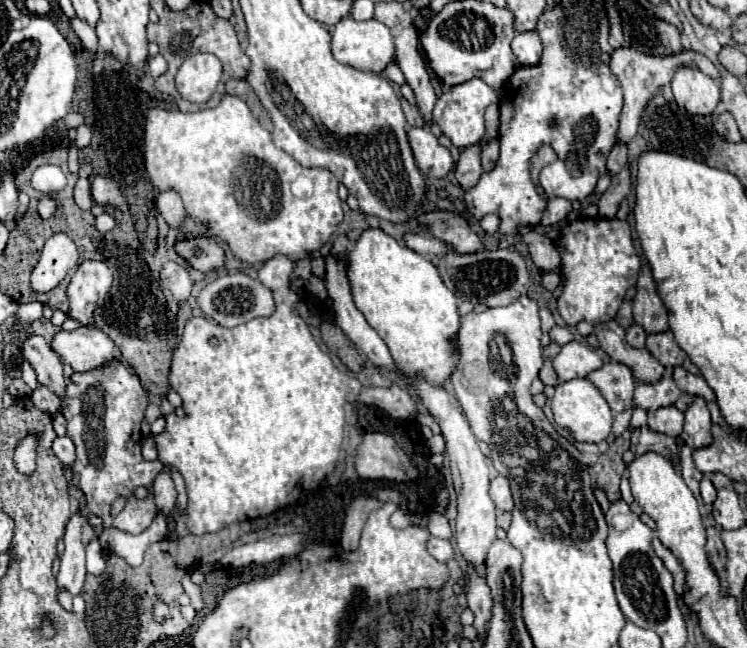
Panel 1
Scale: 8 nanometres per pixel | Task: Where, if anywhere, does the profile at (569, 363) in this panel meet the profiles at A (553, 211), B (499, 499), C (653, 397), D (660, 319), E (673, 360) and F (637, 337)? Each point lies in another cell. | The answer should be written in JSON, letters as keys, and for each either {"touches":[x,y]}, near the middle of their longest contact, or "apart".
{"A":"apart","B":"apart","C":"apart","D":"apart","E":"apart","F":"apart"}

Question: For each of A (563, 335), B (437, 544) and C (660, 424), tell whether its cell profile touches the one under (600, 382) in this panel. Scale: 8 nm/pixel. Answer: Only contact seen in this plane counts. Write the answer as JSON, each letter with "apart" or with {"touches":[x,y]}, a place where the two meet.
{"A":"apart","B":"apart","C":"apart"}

